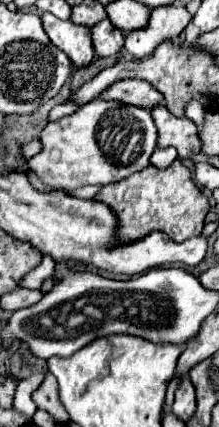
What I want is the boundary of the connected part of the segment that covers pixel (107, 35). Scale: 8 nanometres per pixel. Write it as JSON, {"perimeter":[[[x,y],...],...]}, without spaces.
{"perimeter":[[[101,20],[91,28],[93,50],[97,56],[115,56],[123,46],[123,32],[111,26],[109,20]]]}

